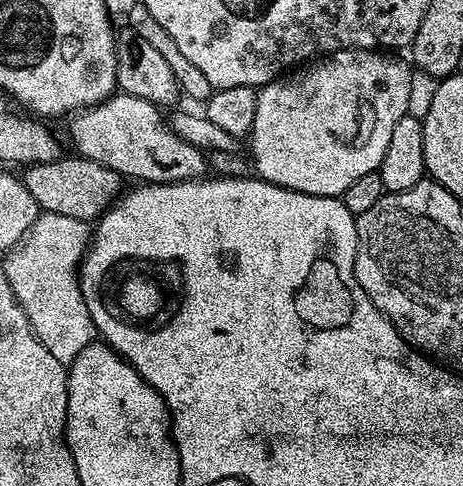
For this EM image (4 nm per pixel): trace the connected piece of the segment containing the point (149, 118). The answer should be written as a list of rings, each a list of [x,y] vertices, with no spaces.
[[[116,92],[100,105],[82,110],[70,118],[74,152],[117,171],[124,179],[136,177],[136,182],[148,185],[200,180],[209,169],[208,154],[185,143],[172,132],[165,117],[159,113],[162,113],[160,106],[149,103],[149,99]]]

